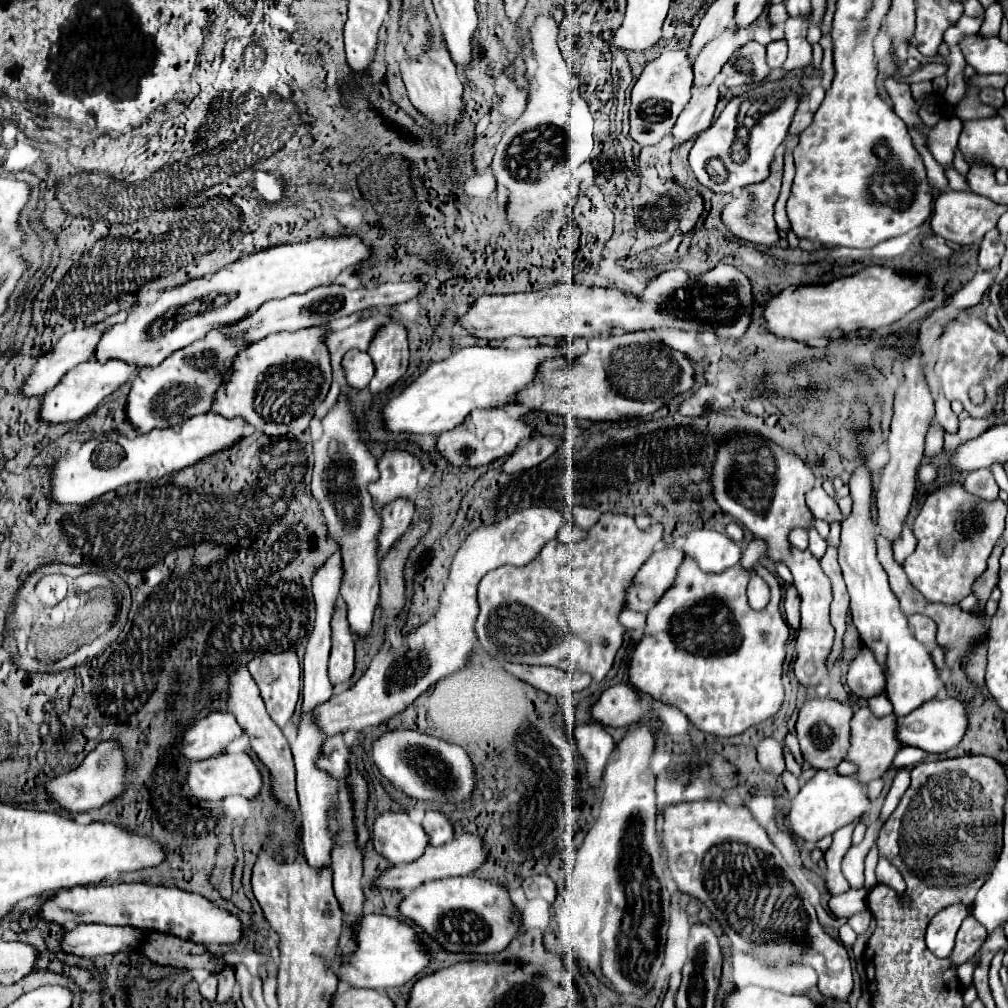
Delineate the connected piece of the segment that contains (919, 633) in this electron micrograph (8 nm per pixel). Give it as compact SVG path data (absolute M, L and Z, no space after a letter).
M911 616L909 618L909 626L915 634L915 638L923 644L929 644L935 640L935 632L937 632L937 624L929 618L929 616Z

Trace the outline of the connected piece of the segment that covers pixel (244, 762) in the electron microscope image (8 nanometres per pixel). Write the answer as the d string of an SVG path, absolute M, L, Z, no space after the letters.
M227 752L227 754L215 756L215 758L191 762L187 784L189 784L191 794L195 798L219 800L219 798L233 796L233 794L241 794L245 798L255 798L261 792L263 780L261 780L259 766L253 762L253 758L247 752L241 752L241 754L229 754Z

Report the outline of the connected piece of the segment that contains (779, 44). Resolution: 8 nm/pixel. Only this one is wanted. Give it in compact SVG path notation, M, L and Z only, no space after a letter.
M777 40L777 42L771 42L767 46L767 64L769 64L769 68L781 68L785 58L787 58L787 42L785 40Z

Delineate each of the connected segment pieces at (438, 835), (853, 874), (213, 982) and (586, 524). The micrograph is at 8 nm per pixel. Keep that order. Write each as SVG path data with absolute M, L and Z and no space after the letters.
M437 810L425 812L423 828L431 836L431 846L441 846L453 838L453 826L451 826L449 818Z
M873 822L867 826L867 834L865 834L865 840L859 844L859 846L851 846L849 852L845 854L843 858L843 874L849 882L851 888L863 888L865 884L865 876L863 876L863 870L865 870L865 856L869 852L869 848L873 846L875 842L875 832L881 828L881 822Z
M211 974L211 976L201 984L199 990L201 990L201 994L203 994L205 1000L213 1002L213 1000L215 1000L215 994L217 994L217 978L215 978L215 974Z
M581 506L571 508L571 514L573 514L573 520L577 522L577 526L583 530L589 530L601 516L601 512L597 512L593 508L581 508Z

